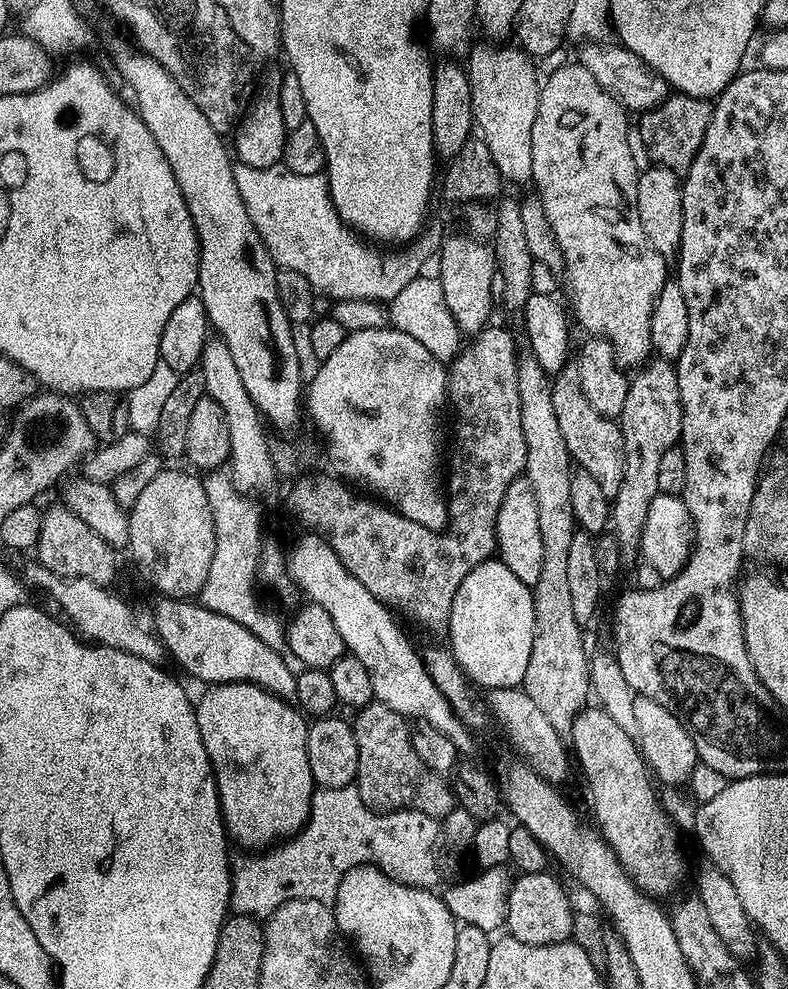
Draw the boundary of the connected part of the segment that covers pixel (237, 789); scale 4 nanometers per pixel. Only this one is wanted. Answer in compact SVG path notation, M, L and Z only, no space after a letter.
M218 684L207 691L200 701L195 701L194 707L198 734L202 734L202 746L216 777L220 817L227 839L233 845L264 850L295 836L312 812L314 785L306 750L309 721L291 703L256 684Z

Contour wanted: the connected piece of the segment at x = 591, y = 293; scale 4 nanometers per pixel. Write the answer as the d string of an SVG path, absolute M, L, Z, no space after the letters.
M567 62L560 69L548 74L543 83L540 84L538 114L534 118L534 126L532 127L531 183L536 184L537 190L540 191L538 193L539 202L544 208L544 213L550 222L552 233L564 259L562 271L564 271L565 278L568 279L568 296L572 299L570 312L575 323L577 320L588 331L589 337L607 340L612 345L612 353L616 356L616 362L621 369L629 370L628 368L632 368L631 370L636 370L653 355L652 311L656 308L660 299L660 292L669 279L670 268L666 261L649 246L646 234L642 230L642 222L638 218L638 182L636 181L638 167L636 168L636 160L632 157L632 144L628 141L628 119L630 119L629 113L620 107L618 101L605 88L598 86L594 74L590 74L590 70L586 70L583 64Z

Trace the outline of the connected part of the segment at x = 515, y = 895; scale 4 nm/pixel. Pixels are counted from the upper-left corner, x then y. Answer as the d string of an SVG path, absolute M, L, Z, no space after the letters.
M547 871L526 872L511 881L506 905L506 932L511 939L530 946L550 946L565 943L573 935L574 908L548 875Z

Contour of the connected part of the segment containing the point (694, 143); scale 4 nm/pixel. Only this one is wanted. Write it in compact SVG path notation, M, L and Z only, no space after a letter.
M672 94L658 108L639 117L640 140L648 147L653 163L673 170L686 170L698 154L710 126L714 104L711 99Z

